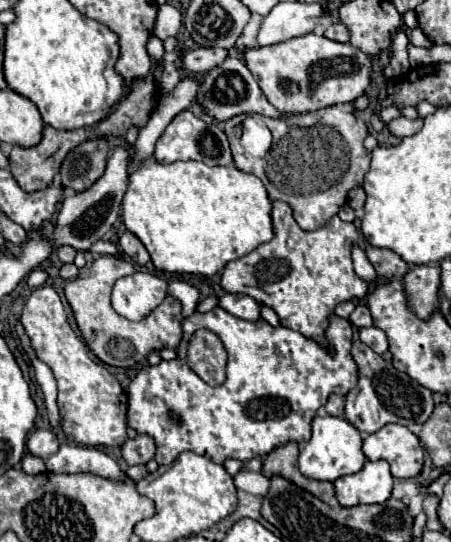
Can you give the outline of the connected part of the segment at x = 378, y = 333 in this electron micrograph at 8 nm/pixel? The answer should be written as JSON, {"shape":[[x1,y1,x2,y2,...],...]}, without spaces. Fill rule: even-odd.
{"shape":[[372,326,372,328,362,328,362,330,360,330,360,340,362,340,364,344,368,344,376,354,384,354,384,352,388,350,386,334,384,334,380,328,376,328,376,326]]}

